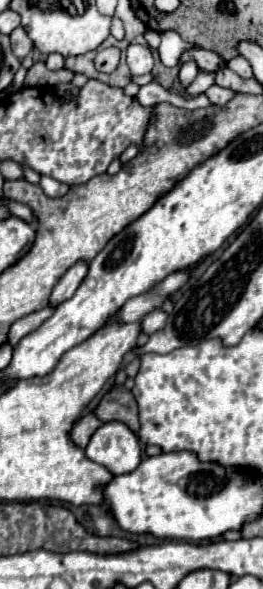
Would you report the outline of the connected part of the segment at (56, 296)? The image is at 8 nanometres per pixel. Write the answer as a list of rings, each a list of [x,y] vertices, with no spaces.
[[[78,261],[74,267],[70,267],[64,273],[64,277],[58,281],[58,285],[54,287],[52,297],[50,297],[50,305],[60,305],[62,301],[70,299],[74,295],[74,291],[78,289],[78,285],[82,283],[82,279],[86,277],[86,273],[88,273],[86,261]]]

